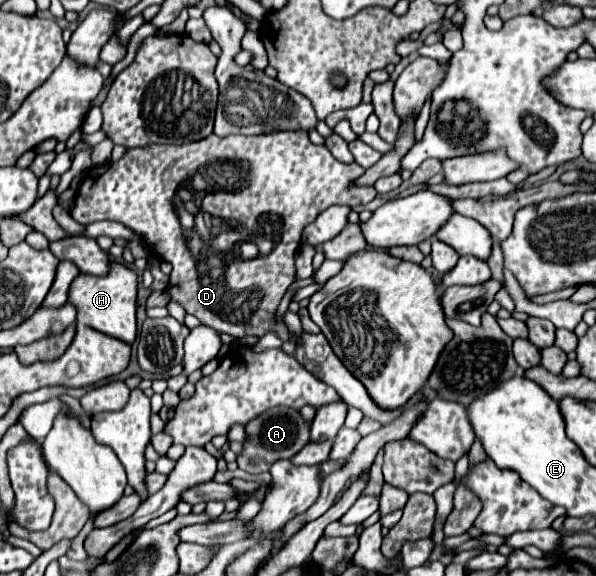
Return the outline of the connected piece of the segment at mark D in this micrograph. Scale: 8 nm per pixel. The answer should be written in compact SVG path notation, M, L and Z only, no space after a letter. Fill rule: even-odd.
M270 132L260 136L226 136L218 138L216 134L210 134L204 140L172 146L172 144L158 144L158 146L144 146L144 148L128 148L124 156L118 162L106 162L100 166L90 168L76 192L74 208L70 210L70 216L78 224L92 224L96 220L116 220L132 228L134 232L140 232L144 242L148 244L150 252L154 252L160 260L166 260L172 264L168 292L174 302L182 304L182 308L188 314L194 314L202 324L226 332L234 338L246 336L264 336L268 330L276 330L282 340L288 340L290 334L284 324L274 322L274 312L284 298L288 286L294 282L294 254L300 246L300 236L304 226L314 222L314 218L324 212L328 206L344 204L344 206L360 206L368 204L376 198L376 190L372 186L352 186L352 182L364 172L362 166L356 162L342 164L338 162L326 146L316 146L310 142L306 132ZM206 170L226 170L226 186L222 190L206 192L200 204L200 210L210 216L196 216L198 222L194 228L184 230L178 214L174 212L174 194L180 188L180 184ZM250 236L260 236L268 242L274 242L272 250L268 254L260 254L252 260L244 260L240 256L232 256L232 250L236 244L250 240ZM246 292L246 300L240 306L234 306L236 298Z

